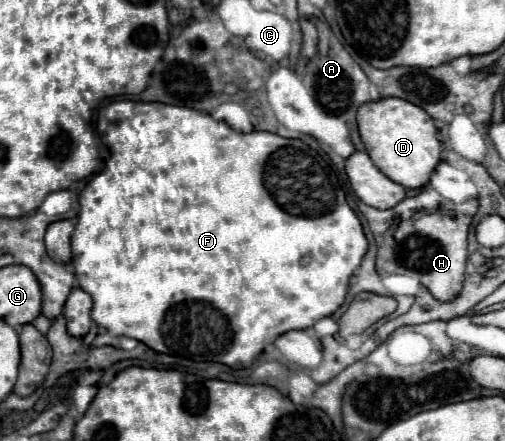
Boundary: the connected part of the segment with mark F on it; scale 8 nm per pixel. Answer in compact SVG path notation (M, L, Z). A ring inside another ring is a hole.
M110 102L100 110L96 130L102 130L102 140L110 148L110 160L80 192L80 214L72 234L72 262L80 288L94 300L92 320L98 326L114 336L136 338L162 354L178 354L196 362L212 360L232 368L250 368L262 350L280 334L296 328L312 328L320 318L332 316L342 306L350 276L368 250L368 240L340 184L334 182L336 178L316 150L302 140L282 138L272 132L236 132L224 122L214 120L208 112L160 102Z

